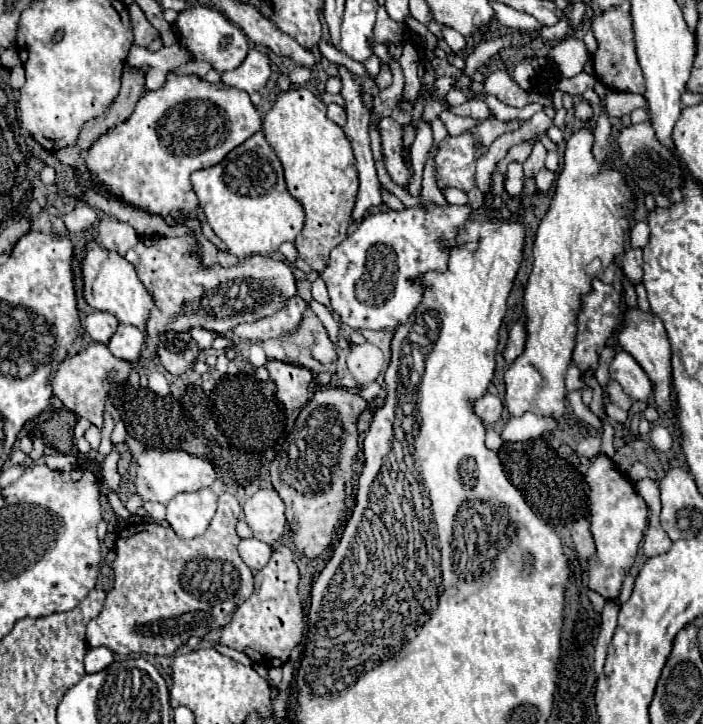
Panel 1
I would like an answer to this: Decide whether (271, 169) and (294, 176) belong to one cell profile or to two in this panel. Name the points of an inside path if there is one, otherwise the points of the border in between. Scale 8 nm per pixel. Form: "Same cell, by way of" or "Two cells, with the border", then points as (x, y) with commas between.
Two cells, with the border (262, 130), (267, 143), (271, 145), (275, 155), (281, 161), (287, 191), (301, 203), (305, 212), (303, 230), (297, 235), (294, 242)

